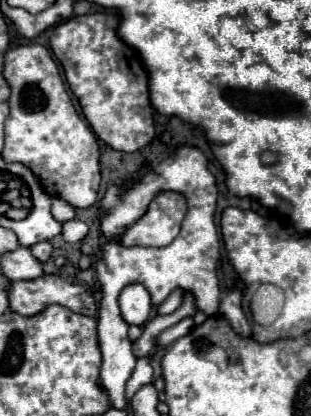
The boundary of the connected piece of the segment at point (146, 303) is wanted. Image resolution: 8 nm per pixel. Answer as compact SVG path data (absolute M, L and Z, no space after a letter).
M129 284L127 288L123 288L123 292L119 296L119 310L121 310L121 318L127 324L143 326L149 320L151 308L153 308L151 296L145 290L145 286Z

